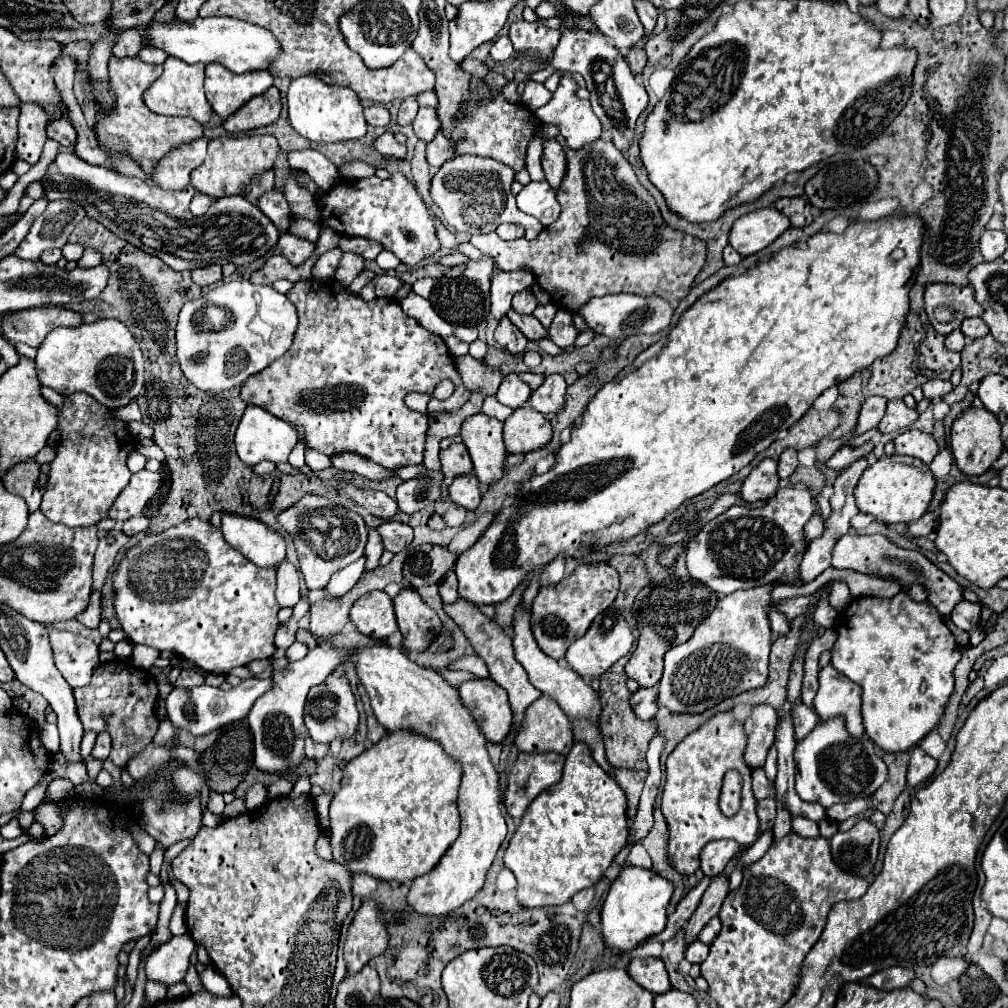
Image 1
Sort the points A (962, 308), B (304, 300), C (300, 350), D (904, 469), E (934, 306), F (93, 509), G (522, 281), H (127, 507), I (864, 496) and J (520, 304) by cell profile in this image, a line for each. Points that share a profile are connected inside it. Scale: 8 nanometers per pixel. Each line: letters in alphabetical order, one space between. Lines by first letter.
A E
B C
D I
F
G
H
J

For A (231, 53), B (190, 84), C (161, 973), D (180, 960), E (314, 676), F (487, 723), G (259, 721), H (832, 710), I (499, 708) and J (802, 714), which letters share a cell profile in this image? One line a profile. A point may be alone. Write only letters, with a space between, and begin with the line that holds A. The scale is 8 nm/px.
A
B
C D
E G
F I
H
J

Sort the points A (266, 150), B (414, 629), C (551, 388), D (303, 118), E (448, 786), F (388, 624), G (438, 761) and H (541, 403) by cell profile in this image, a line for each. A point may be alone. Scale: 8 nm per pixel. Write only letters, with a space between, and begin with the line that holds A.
A
B
C H
D
E G
F

